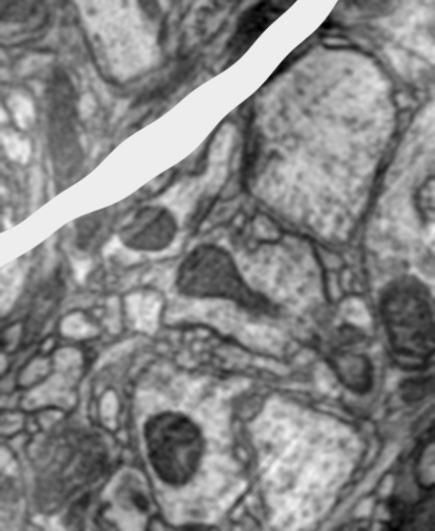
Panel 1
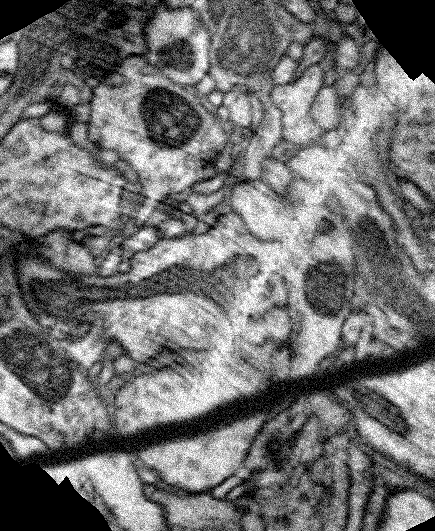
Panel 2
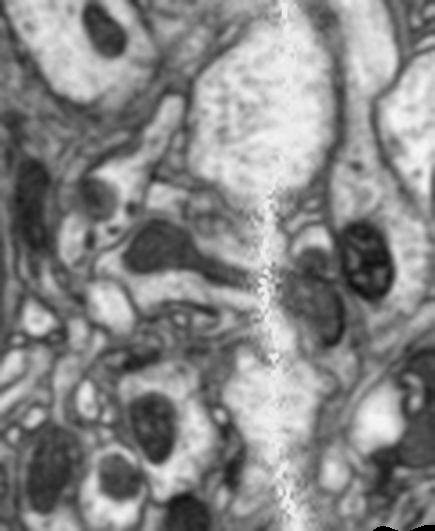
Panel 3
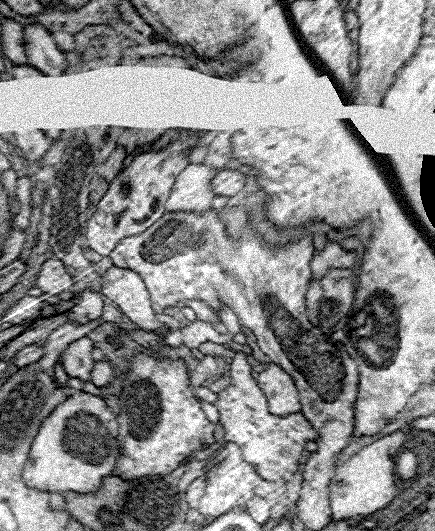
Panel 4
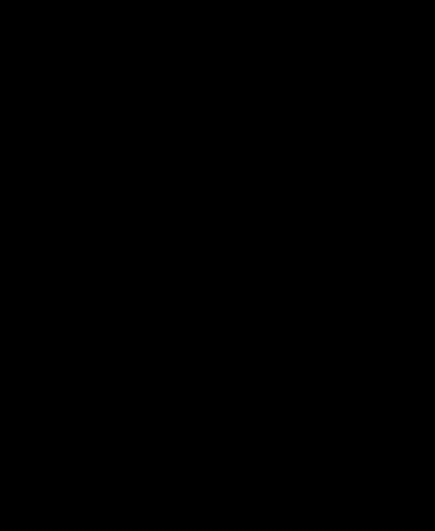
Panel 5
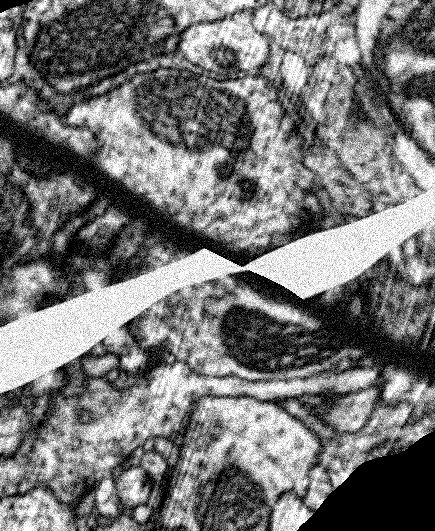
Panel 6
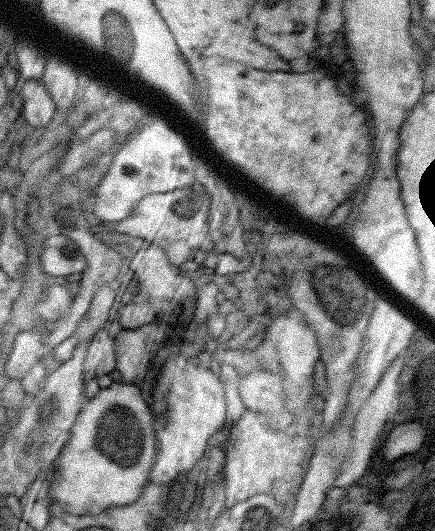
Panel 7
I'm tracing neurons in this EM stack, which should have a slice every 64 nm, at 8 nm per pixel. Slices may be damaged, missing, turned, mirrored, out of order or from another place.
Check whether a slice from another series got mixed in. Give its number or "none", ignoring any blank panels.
6

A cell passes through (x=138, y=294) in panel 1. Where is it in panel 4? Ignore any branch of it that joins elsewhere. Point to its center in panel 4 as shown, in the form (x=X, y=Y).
(x=122, y=286)

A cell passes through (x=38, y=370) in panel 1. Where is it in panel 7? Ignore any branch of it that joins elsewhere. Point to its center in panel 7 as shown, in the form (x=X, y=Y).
(x=60, y=299)

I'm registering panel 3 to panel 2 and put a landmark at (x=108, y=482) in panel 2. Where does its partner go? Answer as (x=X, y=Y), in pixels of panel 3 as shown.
(x=382, y=48)

